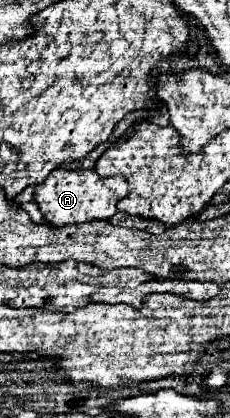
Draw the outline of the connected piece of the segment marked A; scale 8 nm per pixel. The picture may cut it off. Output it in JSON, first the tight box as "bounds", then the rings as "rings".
{"bounds":[34,169,128,227],"rings":[[[56,169],[42,185],[36,185],[34,201],[38,203],[44,219],[62,227],[68,223],[84,223],[92,219],[110,219],[116,213],[116,203],[128,195],[128,181],[122,175],[102,179],[96,171],[68,171]]]}

